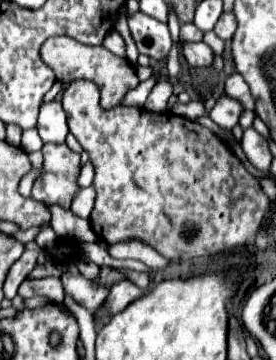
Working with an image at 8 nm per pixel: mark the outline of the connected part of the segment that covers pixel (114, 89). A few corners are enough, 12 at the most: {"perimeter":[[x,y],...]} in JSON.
{"perimeter":[[48,39],[40,55],[58,81],[90,79],[104,107],[140,83],[104,47]]}

